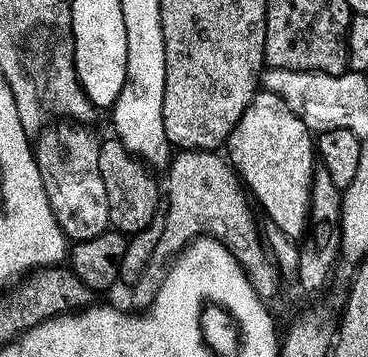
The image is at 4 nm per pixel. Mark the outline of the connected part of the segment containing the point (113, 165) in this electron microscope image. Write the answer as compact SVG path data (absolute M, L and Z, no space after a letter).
M118 140L107 143L104 141L100 145L99 163L101 180L105 180L105 196L109 196L111 230L124 236L145 232L145 228L153 224L153 216L157 216L157 208L161 204L161 190L159 194L159 186L151 175L154 173L134 154L129 153Z

